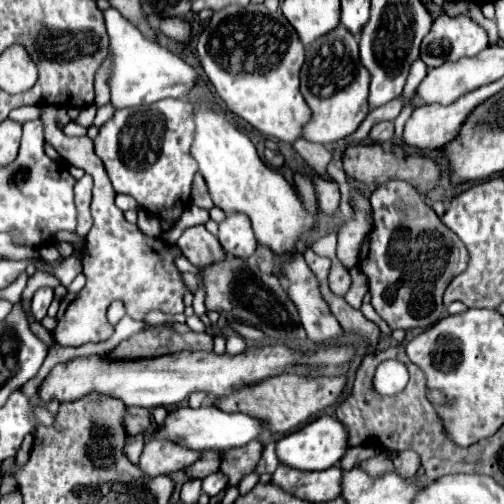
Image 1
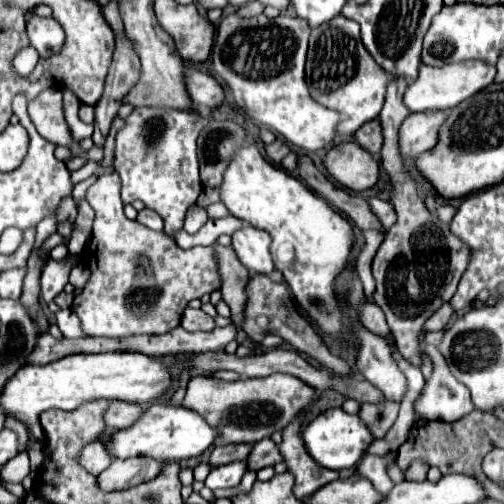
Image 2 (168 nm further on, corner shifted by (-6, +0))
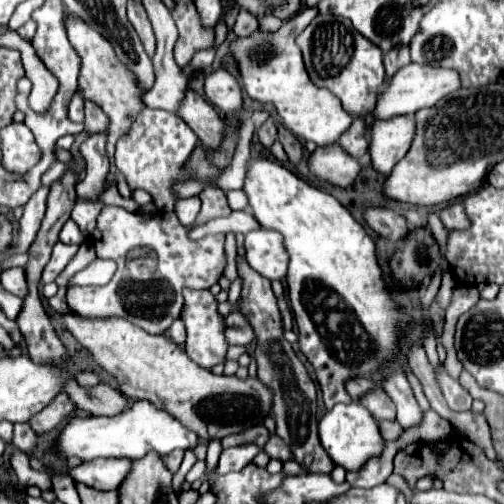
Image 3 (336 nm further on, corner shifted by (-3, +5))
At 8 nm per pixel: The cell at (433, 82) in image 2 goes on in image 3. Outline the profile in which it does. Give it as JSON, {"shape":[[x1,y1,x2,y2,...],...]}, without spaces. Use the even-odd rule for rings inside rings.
{"shape":[[409,63,401,67,393,79,389,81,385,91,377,93,375,109,371,111,373,119,391,119,397,115,413,115,415,111,423,107,433,107,443,95,449,95,451,91,457,91,461,87,459,77,455,71,447,71,443,67,423,67,417,63]]}

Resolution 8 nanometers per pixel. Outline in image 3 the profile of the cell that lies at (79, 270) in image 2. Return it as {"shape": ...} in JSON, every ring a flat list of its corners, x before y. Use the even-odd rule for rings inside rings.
{"shape":[[95,259,87,269,79,271,77,275,73,275,71,285,105,285,107,281,111,281,115,271,117,271,117,263,115,261]]}

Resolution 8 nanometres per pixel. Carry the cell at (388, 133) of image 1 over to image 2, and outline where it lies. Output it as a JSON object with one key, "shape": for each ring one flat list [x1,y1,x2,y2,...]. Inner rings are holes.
{"shape":[[374,118,366,124,362,124,362,128,358,128,358,132,354,134,356,142,366,148,370,154,378,156,380,150,382,150,382,142,384,142,384,136,382,136,382,126,380,126,380,120]]}

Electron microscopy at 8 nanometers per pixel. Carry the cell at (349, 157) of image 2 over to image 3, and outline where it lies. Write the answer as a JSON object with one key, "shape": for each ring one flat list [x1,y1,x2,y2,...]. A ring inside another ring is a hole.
{"shape":[[339,145,317,147,309,155,307,165,309,165,309,171,317,179,327,181,337,187,349,187,361,169,357,159,351,159,351,155,343,153]]}

